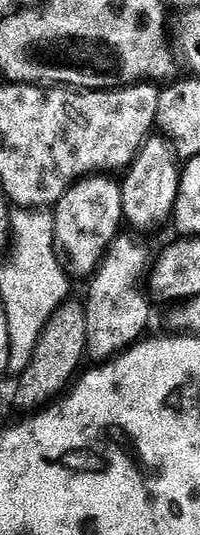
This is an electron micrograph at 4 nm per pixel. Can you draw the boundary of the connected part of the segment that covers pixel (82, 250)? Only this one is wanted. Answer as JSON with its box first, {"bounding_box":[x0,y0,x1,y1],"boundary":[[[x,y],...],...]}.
{"bounding_box":[53,174,125,277],"boundary":[[[109,174],[82,177],[69,188],[67,194],[53,210],[55,222],[55,240],[58,253],[65,259],[68,271],[72,275],[88,277],[97,269],[106,250],[120,233],[121,220],[125,215],[122,210],[122,190],[120,181]]]}

